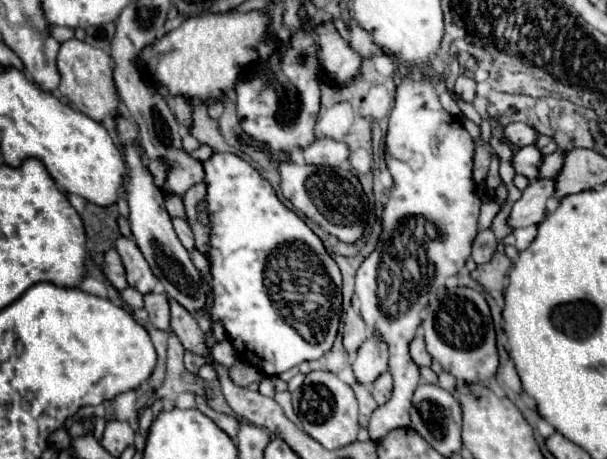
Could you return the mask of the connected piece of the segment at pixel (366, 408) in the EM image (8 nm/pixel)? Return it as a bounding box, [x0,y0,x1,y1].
[352,383,378,427]

